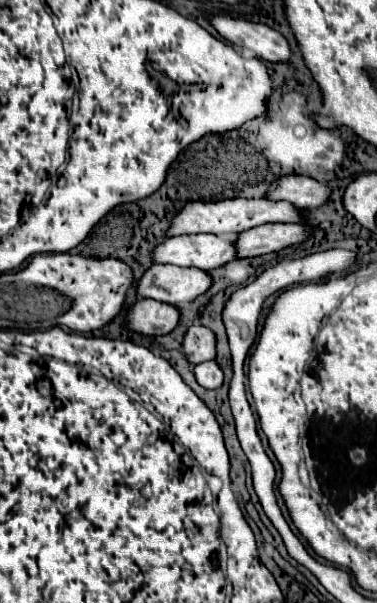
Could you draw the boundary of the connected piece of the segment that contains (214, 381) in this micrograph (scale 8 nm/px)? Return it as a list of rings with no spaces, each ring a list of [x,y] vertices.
[[[203,362],[199,366],[195,366],[195,380],[199,386],[207,388],[207,390],[217,390],[223,384],[223,372],[219,370],[217,362]]]

